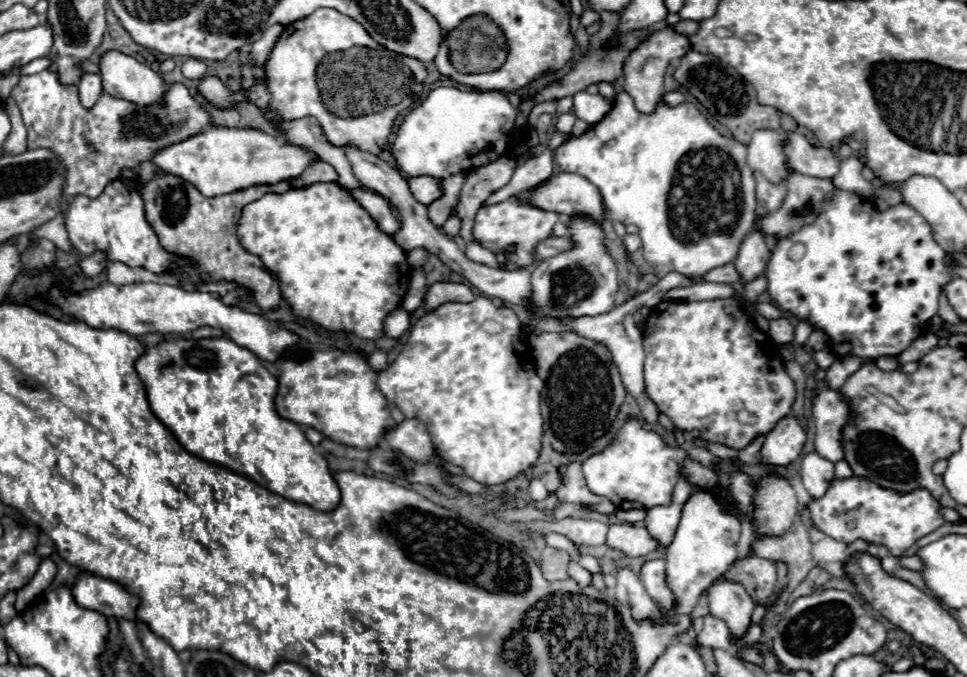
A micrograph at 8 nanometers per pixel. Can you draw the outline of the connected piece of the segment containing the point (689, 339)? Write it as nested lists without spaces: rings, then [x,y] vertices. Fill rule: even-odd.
[[[726,297],[726,299],[714,299],[714,301],[672,301],[672,299],[664,299],[660,305],[656,305],[650,313],[650,321],[646,321],[644,327],[644,351],[646,351],[646,363],[644,363],[644,379],[646,379],[646,393],[648,397],[658,405],[658,409],[662,413],[666,413],[670,417],[670,421],[680,429],[680,431],[692,431],[698,429],[706,441],[714,441],[714,443],[722,443],[728,445],[732,449],[744,449],[756,435],[766,435],[782,417],[786,417],[790,413],[790,407],[794,403],[796,397],[796,389],[792,379],[788,377],[786,369],[784,369],[784,357],[778,355],[778,347],[776,343],[772,343],[770,335],[764,333],[754,317],[748,315],[748,311],[742,307],[742,303],[738,301],[738,297]],[[746,409],[748,413],[752,413],[756,417],[754,423],[740,423],[736,419],[736,411]]]

